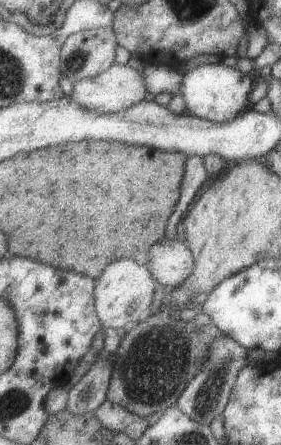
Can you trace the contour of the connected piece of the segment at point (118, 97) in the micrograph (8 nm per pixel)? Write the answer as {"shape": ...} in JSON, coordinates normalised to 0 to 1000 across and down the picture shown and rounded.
{"shape":[[[413,142],[377,164],[359,164],[320,178],[295,178],[267,187],[267,191],[270,204],[263,204],[263,213],[253,220],[278,236],[292,236],[292,240],[306,240],[320,249],[349,249],[359,256],[406,256],[448,249],[473,236],[520,227],[534,213],[520,169],[452,144]]]}

